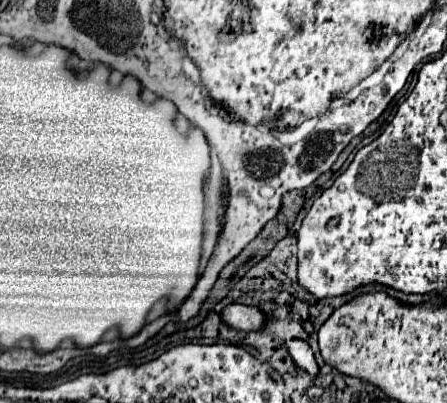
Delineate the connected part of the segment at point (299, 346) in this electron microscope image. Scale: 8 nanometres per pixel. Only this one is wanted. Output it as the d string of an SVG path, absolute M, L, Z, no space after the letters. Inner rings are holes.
M288 341L286 347L288 347L288 351L290 351L290 355L292 355L292 359L294 359L294 363L298 367L302 367L304 371L314 373L314 375L318 373L318 365L316 365L316 359L314 359L312 349L308 347L308 343L304 343L304 341Z

